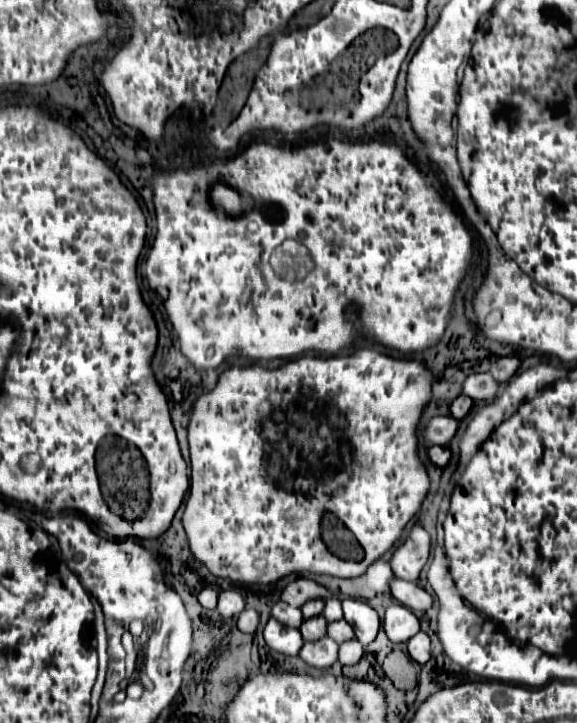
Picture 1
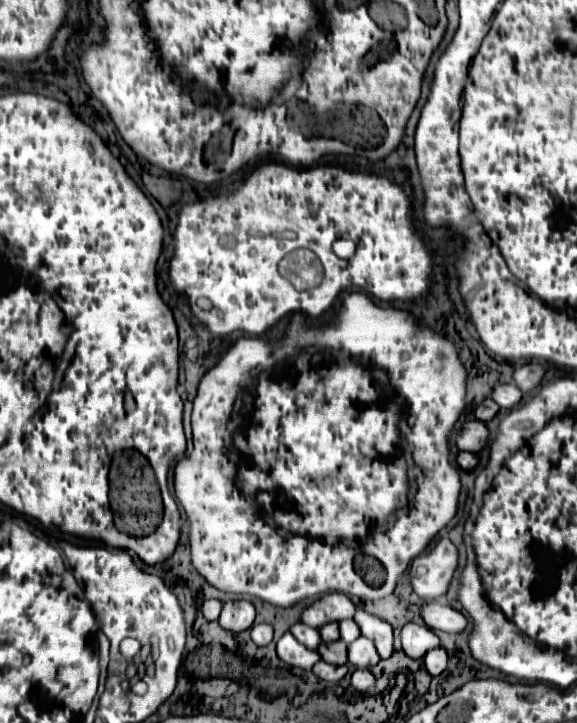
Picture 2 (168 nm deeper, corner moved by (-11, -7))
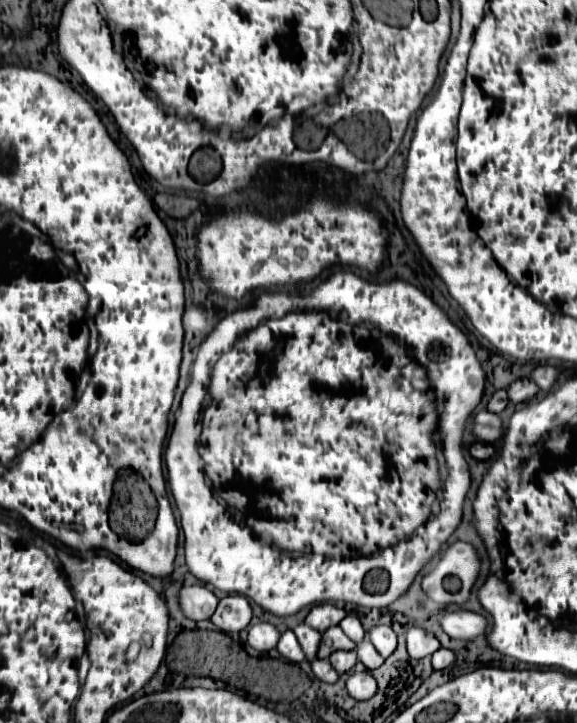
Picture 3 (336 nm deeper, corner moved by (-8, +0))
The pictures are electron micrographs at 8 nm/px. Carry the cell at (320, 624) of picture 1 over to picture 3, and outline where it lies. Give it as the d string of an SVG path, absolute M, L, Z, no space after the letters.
M335 651L331 657L329 657L331 665L339 671L339 675L351 671L357 663L357 653L355 651Z

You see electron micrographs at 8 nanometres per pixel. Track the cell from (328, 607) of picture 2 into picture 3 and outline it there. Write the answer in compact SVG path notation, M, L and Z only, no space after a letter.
M323 603L323 605L317 605L309 611L309 615L305 617L305 625L309 625L311 629L323 633L335 625L339 625L339 621L345 617L347 613L335 605L329 605L329 603Z

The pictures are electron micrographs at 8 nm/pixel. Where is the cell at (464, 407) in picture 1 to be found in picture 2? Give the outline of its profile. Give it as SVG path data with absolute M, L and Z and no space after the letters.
M486 398L482 404L476 406L476 410L474 410L474 418L476 418L476 420L482 420L482 422L488 422L490 418L496 416L498 410L500 410L500 408L496 406L496 402L492 402L490 398Z

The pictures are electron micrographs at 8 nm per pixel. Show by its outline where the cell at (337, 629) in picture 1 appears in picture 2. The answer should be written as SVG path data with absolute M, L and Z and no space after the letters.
M360 636L348 644L348 662L356 668L372 668L380 660L376 646L372 640Z

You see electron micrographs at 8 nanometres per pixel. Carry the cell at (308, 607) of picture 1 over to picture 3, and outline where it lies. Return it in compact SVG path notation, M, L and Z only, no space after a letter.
M331 627L323 633L321 647L319 647L319 659L329 659L335 651L355 651L357 643L353 643L347 635L343 635L341 627Z

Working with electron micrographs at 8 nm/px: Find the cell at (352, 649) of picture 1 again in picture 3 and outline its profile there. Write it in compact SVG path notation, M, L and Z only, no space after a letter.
M369 671L353 673L347 679L347 691L357 701L367 701L377 693L377 683Z

